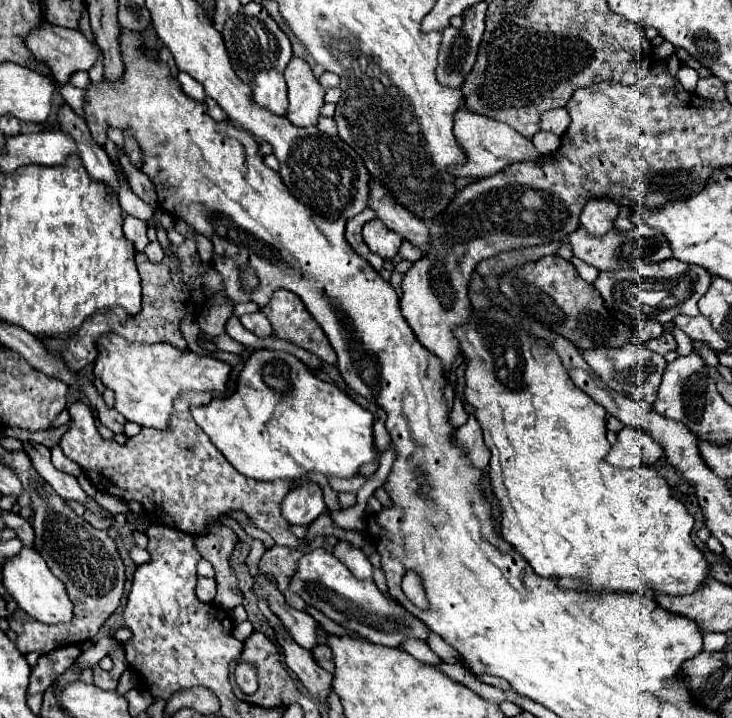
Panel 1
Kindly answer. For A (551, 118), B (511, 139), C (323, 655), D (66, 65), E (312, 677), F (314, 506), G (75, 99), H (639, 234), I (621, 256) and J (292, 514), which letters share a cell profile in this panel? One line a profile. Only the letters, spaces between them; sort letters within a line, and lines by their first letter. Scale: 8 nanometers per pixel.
A
B
C
D
E
F J
G
H I

